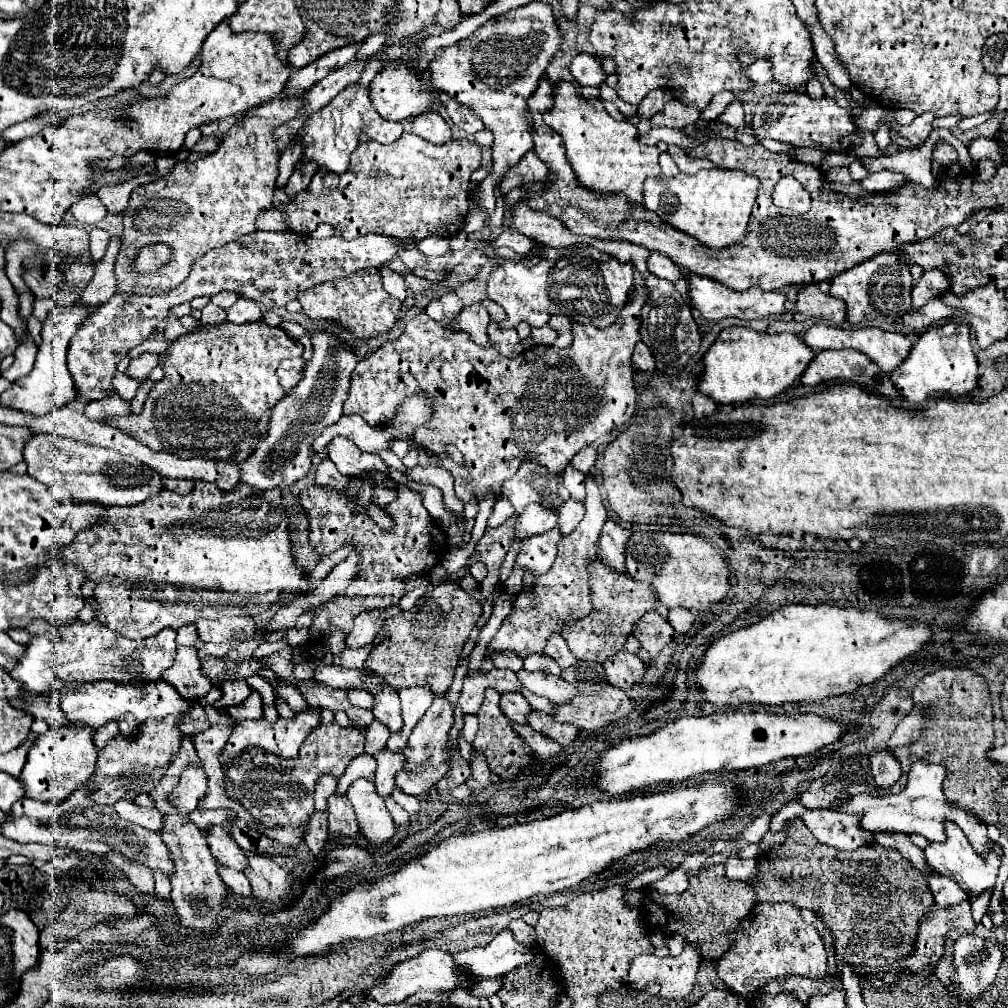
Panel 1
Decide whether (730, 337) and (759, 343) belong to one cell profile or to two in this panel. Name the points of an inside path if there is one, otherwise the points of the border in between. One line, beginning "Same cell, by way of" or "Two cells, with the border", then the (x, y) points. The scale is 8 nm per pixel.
Same cell, by way of (737, 331)

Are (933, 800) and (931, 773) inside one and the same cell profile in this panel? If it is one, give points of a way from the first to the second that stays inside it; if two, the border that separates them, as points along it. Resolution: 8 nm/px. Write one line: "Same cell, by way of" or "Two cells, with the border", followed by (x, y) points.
Same cell, by way of (930, 787)

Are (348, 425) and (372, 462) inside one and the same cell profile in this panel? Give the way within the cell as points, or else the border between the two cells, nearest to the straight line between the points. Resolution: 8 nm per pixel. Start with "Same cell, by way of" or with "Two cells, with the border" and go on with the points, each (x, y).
Two cells, with the border (326, 449), (326, 445), (335, 436), (341, 435), (355, 442), (363, 452), (379, 453)

